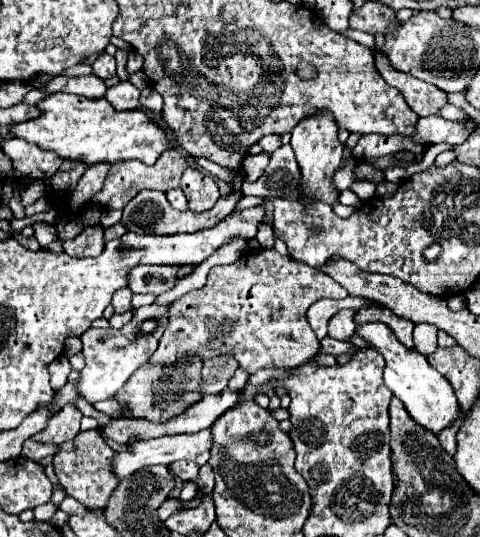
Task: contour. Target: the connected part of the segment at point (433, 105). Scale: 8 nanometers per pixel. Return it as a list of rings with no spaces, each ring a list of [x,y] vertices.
[[[373,51],[373,55],[375,55],[375,67],[381,73],[381,77],[403,95],[407,105],[419,117],[435,115],[447,103],[447,93],[443,93],[435,85],[419,81],[407,73],[397,73],[393,67],[389,67],[389,63],[383,55],[379,55],[375,51]]]

